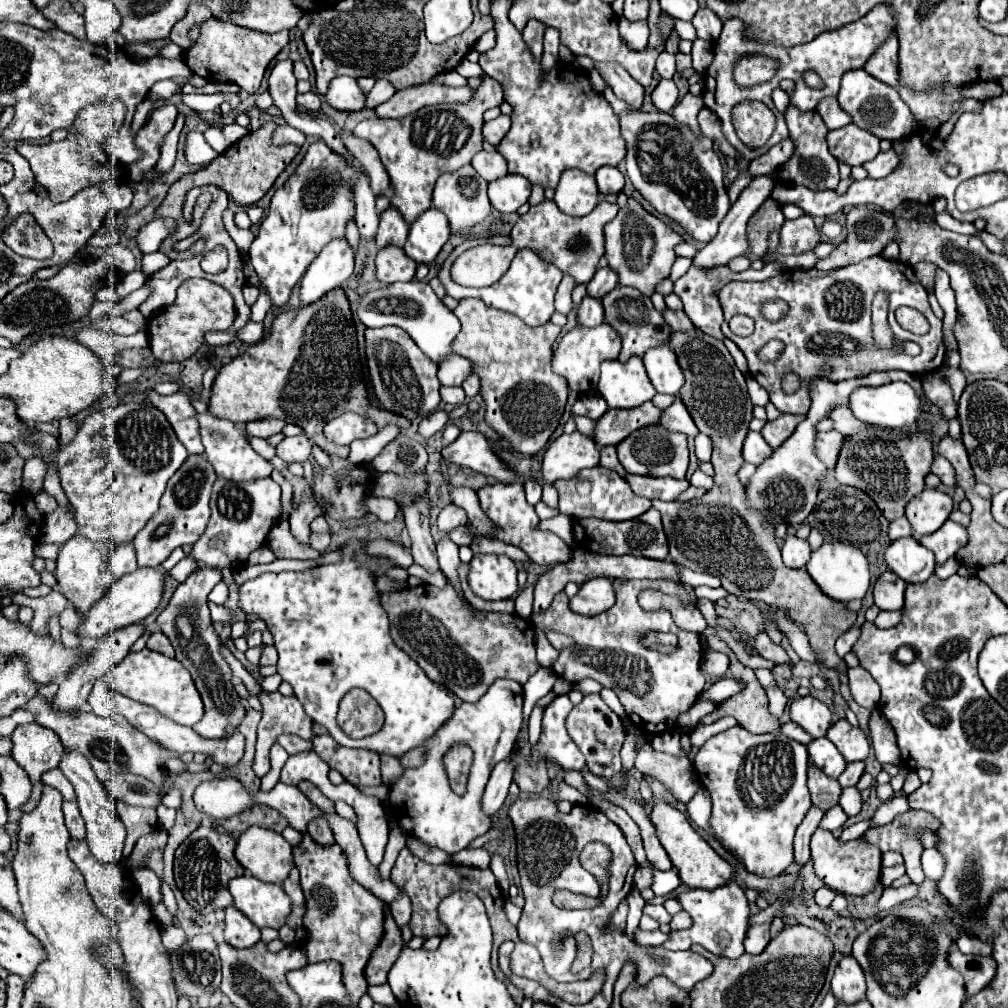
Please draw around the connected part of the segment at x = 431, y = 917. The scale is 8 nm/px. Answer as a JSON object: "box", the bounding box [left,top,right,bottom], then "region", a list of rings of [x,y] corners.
{"box":[392,848,524,1006],"region":[[[404,848],[404,850],[400,852],[400,856],[398,856],[394,868],[392,868],[392,876],[394,876],[394,872],[398,872],[398,878],[396,878],[396,880],[392,878],[392,882],[394,882],[398,888],[406,890],[406,894],[408,894],[410,900],[412,900],[412,920],[410,920],[409,925],[414,936],[424,936],[424,938],[436,936],[436,906],[438,906],[438,902],[440,902],[444,896],[452,894],[454,890],[472,890],[474,894],[480,896],[480,900],[482,900],[484,906],[486,906],[486,913],[493,933],[493,948],[491,954],[492,969],[495,976],[507,986],[516,1004],[520,1006],[524,999],[523,992],[514,986],[503,974],[498,963],[500,944],[506,942],[506,940],[518,940],[518,932],[516,932],[516,926],[510,924],[510,920],[508,920],[508,916],[506,916],[506,912],[504,912],[504,908],[502,908],[502,906],[504,906],[504,896],[502,896],[502,892],[500,892],[500,886],[496,884],[496,878],[494,878],[494,874],[492,874],[492,870],[490,870],[490,868],[480,870],[474,867],[458,866],[458,864],[456,864],[456,866],[454,866],[454,864],[440,864],[440,866],[434,866],[434,864],[426,864],[426,862],[422,862],[420,858],[412,856],[410,850]]]}

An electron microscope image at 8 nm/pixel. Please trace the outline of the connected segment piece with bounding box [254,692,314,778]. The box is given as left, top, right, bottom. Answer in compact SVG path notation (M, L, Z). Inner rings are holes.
M280 692L260 696L264 714L257 727L254 756L254 772L262 778L270 770L269 754L278 734L296 734L304 740L312 740L312 722L304 714L296 696L282 696ZM292 720L292 722L290 722Z

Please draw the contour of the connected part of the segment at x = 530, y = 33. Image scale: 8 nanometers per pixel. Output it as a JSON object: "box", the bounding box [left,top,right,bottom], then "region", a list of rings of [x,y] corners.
{"box":[522,21,548,58],"region":[[[530,21],[523,30],[522,36],[524,36],[524,42],[528,44],[528,48],[532,50],[532,54],[536,58],[542,56],[542,40],[544,40],[544,30],[546,28],[548,26],[542,24],[542,22]]]}

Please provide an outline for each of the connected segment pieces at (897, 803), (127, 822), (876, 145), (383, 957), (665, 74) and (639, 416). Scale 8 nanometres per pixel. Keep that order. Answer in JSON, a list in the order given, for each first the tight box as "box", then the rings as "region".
[{"box":[872,796,910,826],"region":[[[894,796],[892,800],[884,802],[884,804],[876,810],[876,814],[874,814],[874,818],[872,818],[872,826],[890,824],[896,816],[900,816],[900,814],[904,814],[904,812],[908,812],[908,810],[910,810],[910,808],[908,808],[906,798],[904,798],[904,796]]]},{"box":[116,802,158,858],"region":[[[116,802],[116,812],[120,816],[120,820],[126,826],[126,846],[124,846],[124,858],[130,856],[136,840],[144,834],[150,834],[156,830],[158,826],[158,818],[156,818],[156,810],[154,808],[136,808],[136,806],[128,806],[122,802]]]},{"box":[826,124,880,166],"region":[[[856,124],[830,130],[826,134],[826,142],[832,156],[850,166],[864,164],[880,152],[880,138],[868,130],[858,128]]]},{"box":[366,904,402,984],"region":[[[384,904],[384,936],[378,944],[378,948],[372,952],[368,964],[366,964],[366,980],[368,984],[384,984],[388,976],[388,968],[396,962],[400,950],[402,950],[402,934],[396,926],[390,906]]]},{"box":[656,50,676,78],"region":[[[664,50],[656,60],[656,72],[662,78],[672,78],[676,74],[676,56]]]},{"box":[594,402,660,446],"region":[[[644,402],[642,406],[628,408],[628,410],[606,410],[606,414],[596,420],[594,440],[598,446],[616,446],[620,444],[630,432],[656,424],[660,420],[660,412],[652,402]]]}]

